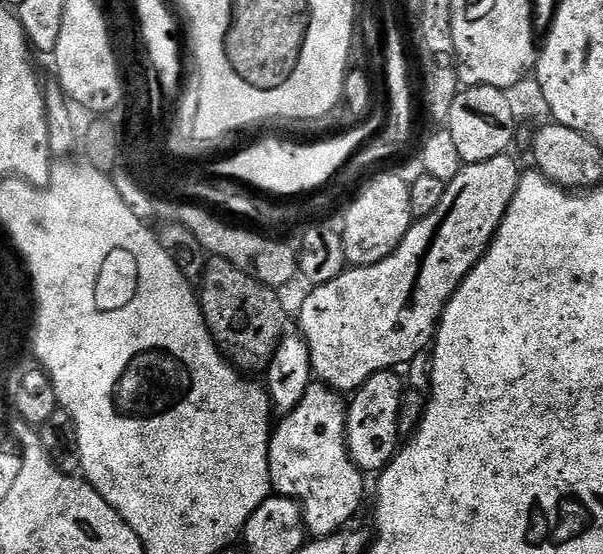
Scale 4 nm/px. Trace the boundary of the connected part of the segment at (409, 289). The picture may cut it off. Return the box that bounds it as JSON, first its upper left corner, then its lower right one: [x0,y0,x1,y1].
[299,154,522,394]

